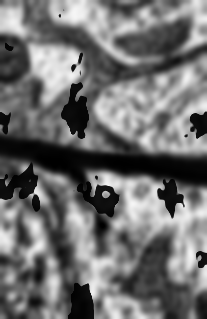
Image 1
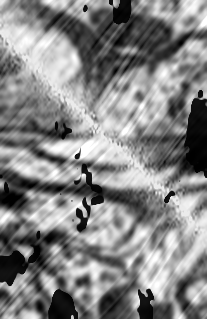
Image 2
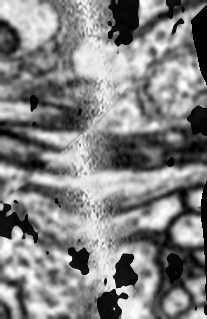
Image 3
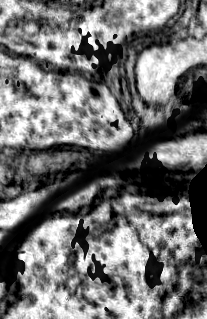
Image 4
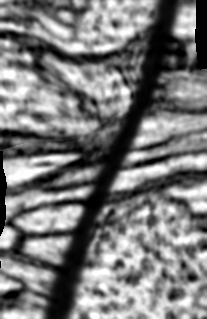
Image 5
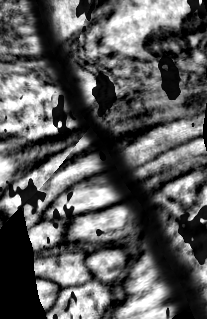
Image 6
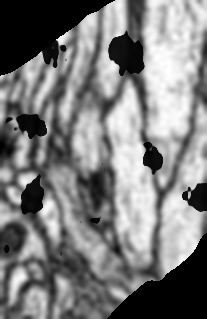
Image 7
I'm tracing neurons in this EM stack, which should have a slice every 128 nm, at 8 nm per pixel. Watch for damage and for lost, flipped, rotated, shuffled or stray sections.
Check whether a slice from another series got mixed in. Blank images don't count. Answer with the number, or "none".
7

